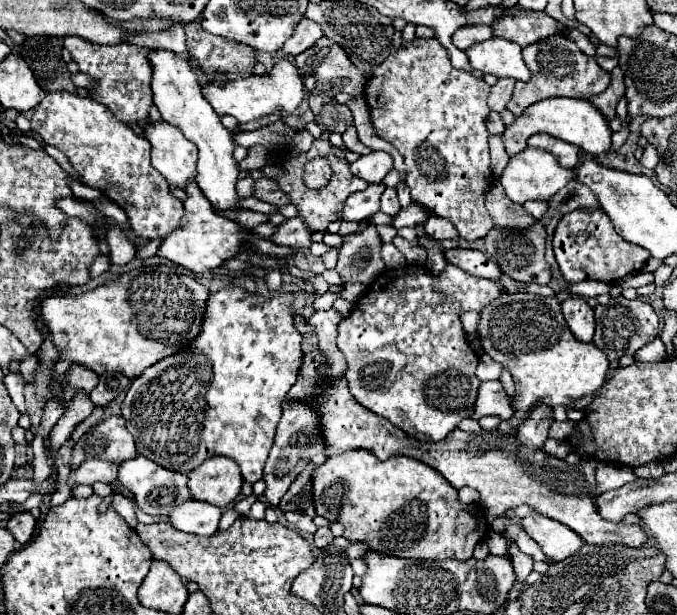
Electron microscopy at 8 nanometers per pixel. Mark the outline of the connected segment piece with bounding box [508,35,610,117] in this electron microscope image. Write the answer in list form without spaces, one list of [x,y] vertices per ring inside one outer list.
[[[554,35],[548,39],[542,39],[534,45],[528,45],[522,49],[524,61],[532,73],[528,83],[516,81],[514,95],[508,103],[508,109],[518,117],[524,113],[526,107],[532,103],[550,99],[550,97],[574,97],[574,99],[590,99],[592,95],[598,95],[610,85],[610,73],[598,67],[594,57],[588,57],[578,49],[574,41],[570,41],[564,35]]]

